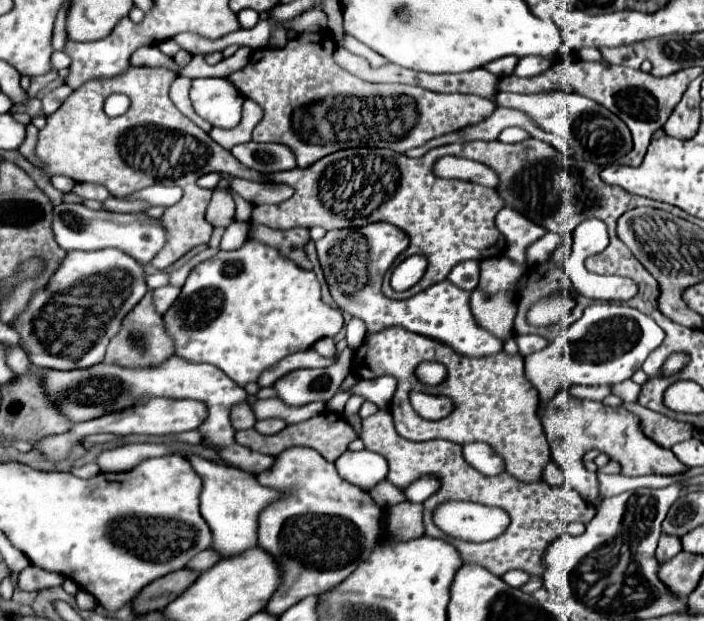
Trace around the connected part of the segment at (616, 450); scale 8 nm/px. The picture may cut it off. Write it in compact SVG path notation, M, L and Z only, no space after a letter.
M560 389L554 399L546 401L540 409L540 421L550 445L552 459L562 469L566 481L582 493L586 501L594 501L598 491L592 491L590 473L582 465L582 457L590 449L598 449L606 453L612 461L622 467L622 475L638 477L638 475L678 475L686 471L670 449L660 447L652 439L642 433L642 425L638 415L630 413L624 407L608 407L598 401L576 401L566 389Z

